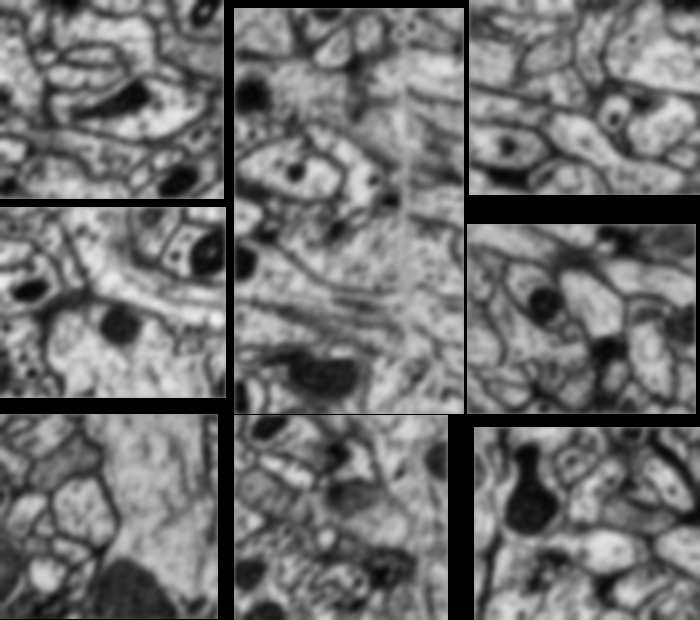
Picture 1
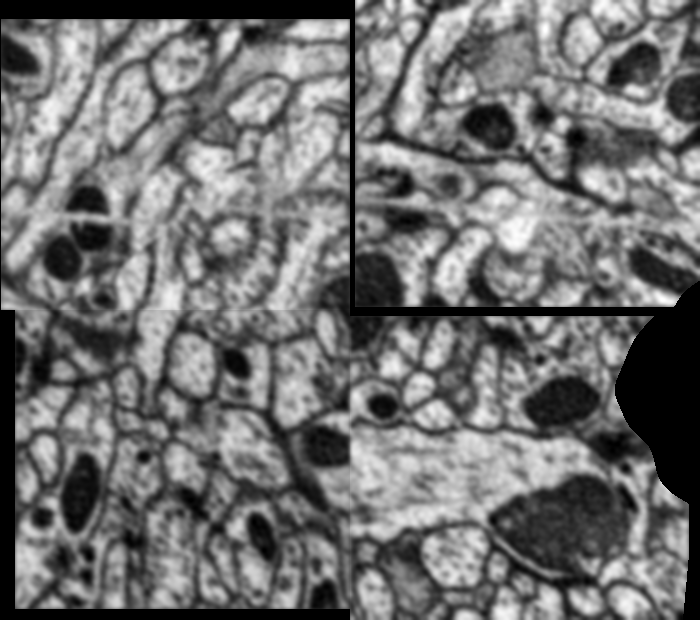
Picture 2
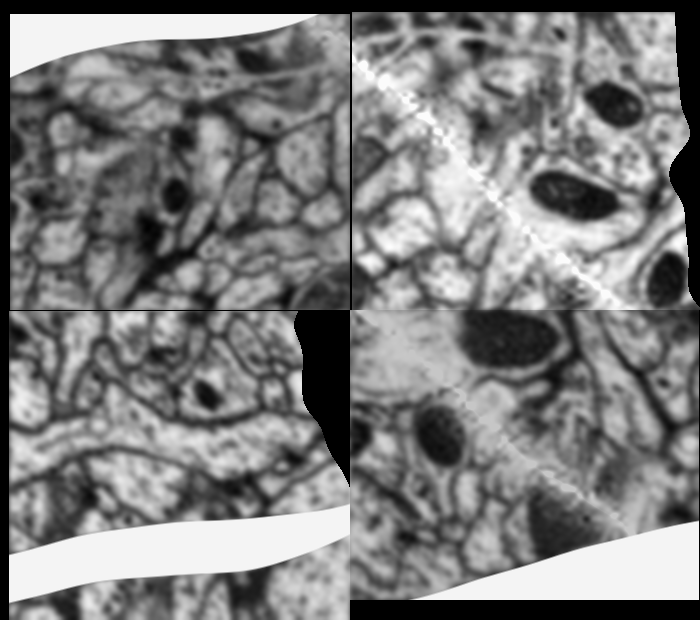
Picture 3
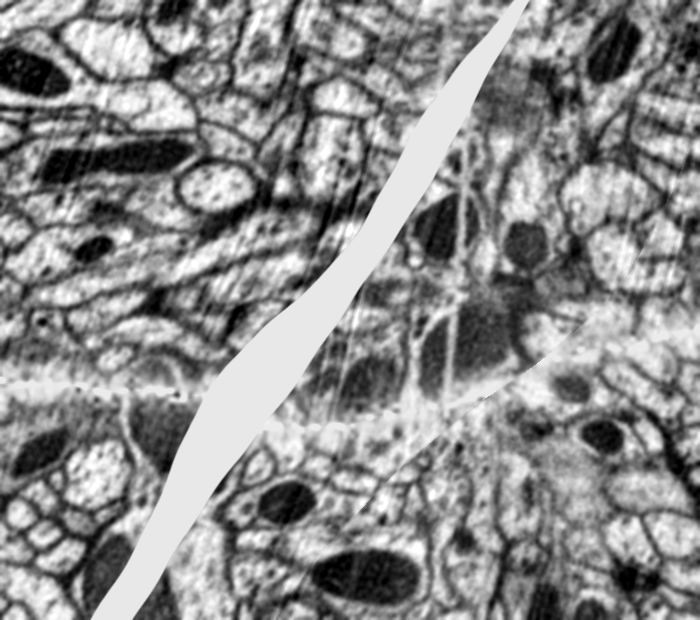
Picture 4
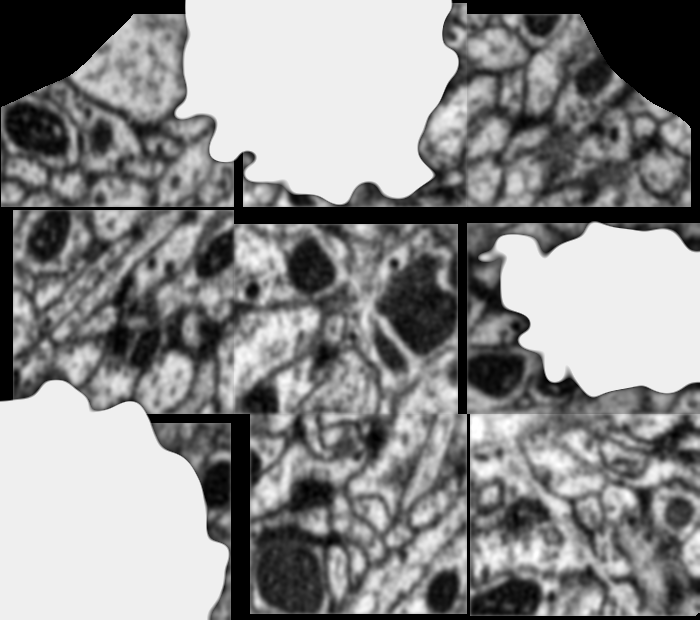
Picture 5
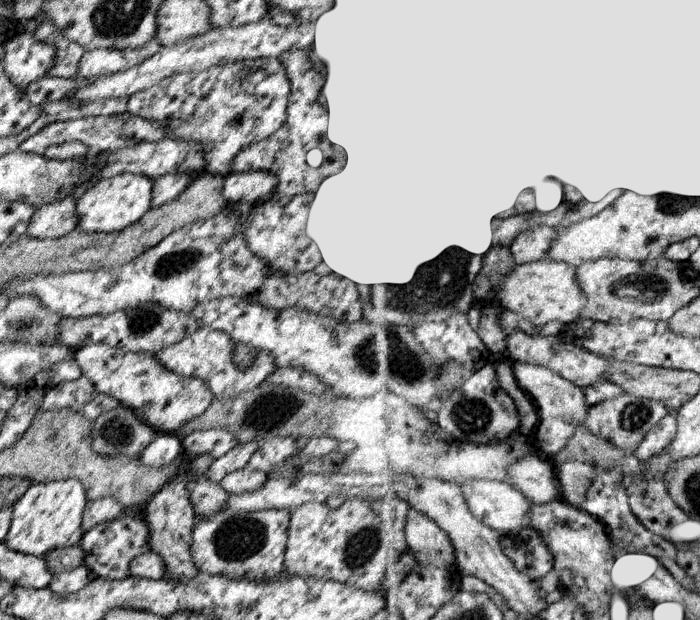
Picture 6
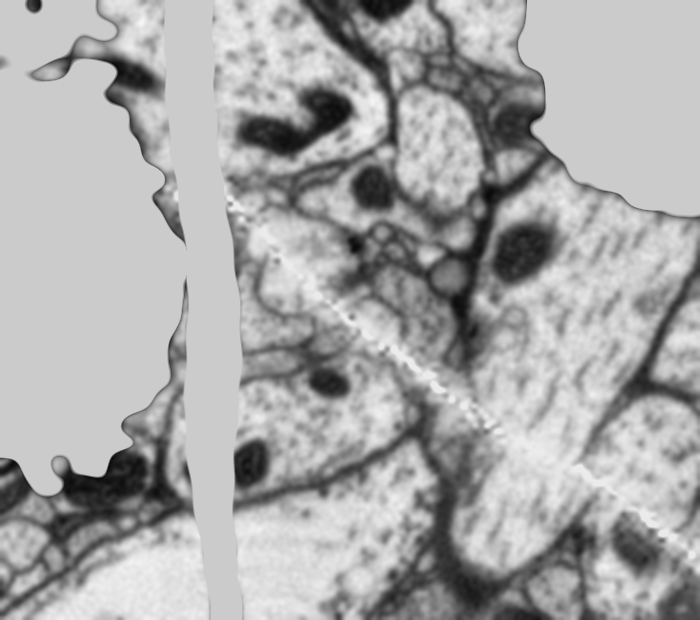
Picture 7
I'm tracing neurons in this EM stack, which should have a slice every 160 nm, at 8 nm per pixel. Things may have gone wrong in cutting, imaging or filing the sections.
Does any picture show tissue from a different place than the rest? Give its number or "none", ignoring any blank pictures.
7

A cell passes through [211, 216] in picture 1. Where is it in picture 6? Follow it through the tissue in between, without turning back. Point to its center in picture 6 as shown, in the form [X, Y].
[111, 205]

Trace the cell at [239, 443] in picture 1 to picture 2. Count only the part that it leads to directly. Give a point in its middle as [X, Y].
[420, 386]

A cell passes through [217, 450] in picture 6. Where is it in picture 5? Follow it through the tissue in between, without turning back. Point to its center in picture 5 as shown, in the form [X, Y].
[373, 510]

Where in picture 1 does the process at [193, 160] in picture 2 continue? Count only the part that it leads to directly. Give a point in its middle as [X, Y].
[478, 281]

